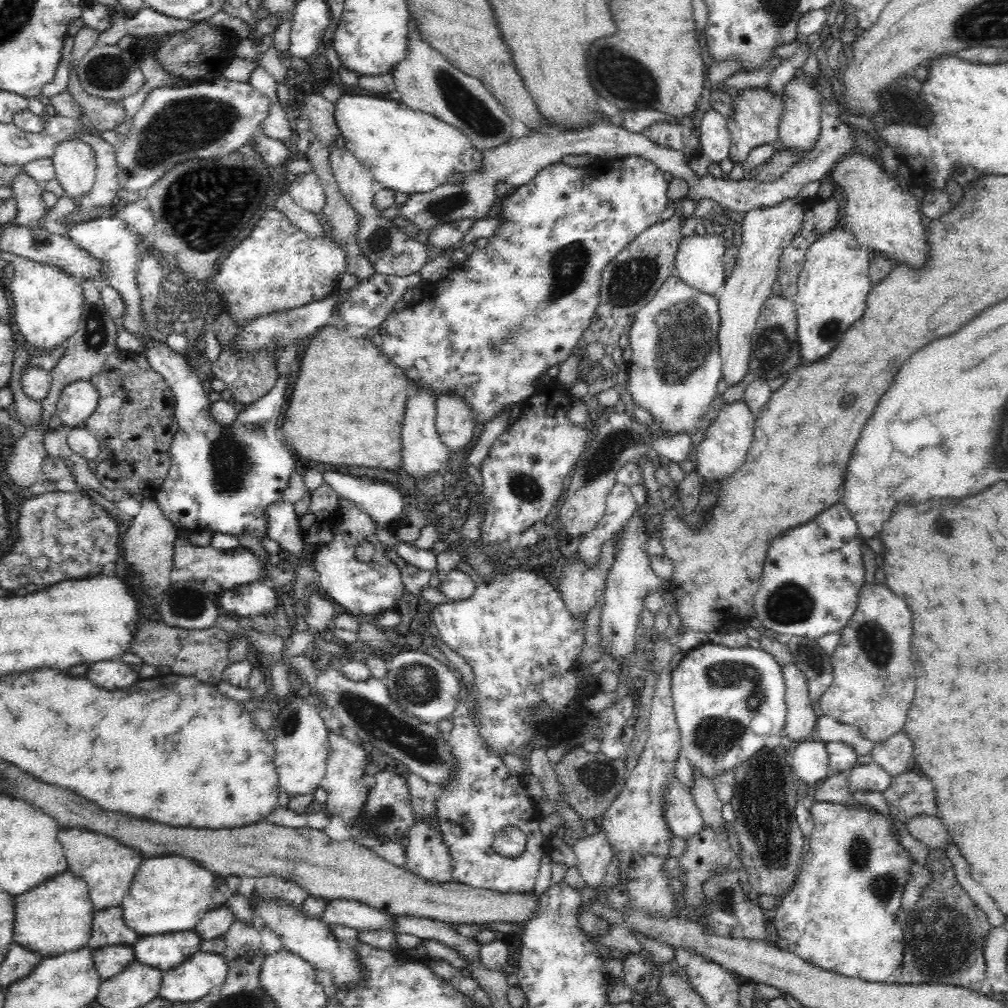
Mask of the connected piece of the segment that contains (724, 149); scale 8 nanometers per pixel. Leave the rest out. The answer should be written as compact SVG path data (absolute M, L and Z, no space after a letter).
M711 109L704 114L698 129L701 150L706 153L710 162L719 163L729 158L731 138L727 127L727 118Z

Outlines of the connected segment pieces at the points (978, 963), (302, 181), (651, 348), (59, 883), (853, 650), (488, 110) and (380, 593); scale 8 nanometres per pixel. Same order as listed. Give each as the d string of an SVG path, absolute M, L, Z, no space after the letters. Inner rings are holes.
M932 851L928 858L928 869L932 873L931 883L925 888L921 899L912 912L907 914L907 925L904 925L904 958L902 964L884 980L886 984L948 984L982 992L986 988L984 955L985 937L992 926L988 923L986 913L970 899L968 893L956 880L954 865L946 860L939 851Z
M316 173L299 174L298 178L288 185L288 193L298 206L322 217L326 197L323 184Z
M670 275L656 291L654 298L635 315L628 332L632 356L626 362L630 377L630 393L634 402L648 410L659 426L665 428L667 434L696 431L700 416L708 412L708 406L717 394L717 383L723 376L718 344L720 322L719 300L712 294L688 286L676 275Z
M66 870L52 880L46 880L38 888L16 896L16 920L14 920L14 942L30 952L38 952L42 958L50 958L88 947L92 930L94 908L88 896L85 880Z
M864 584L860 589L854 614L849 618L848 624L838 630L840 632L839 644L831 656L832 684L820 696L819 702L826 716L858 727L861 736L877 743L903 730L906 714L910 710L910 702L914 698L916 684L914 684L914 672L912 672L912 660L910 660L912 618L904 600L898 598L892 590L888 590L884 584Z
M409 14L406 25L406 56L390 72L395 90L400 92L401 102L462 131L481 151L508 142L511 139L512 119L504 114L504 110L500 110L499 102L488 92L482 81L458 70L442 53L422 40L413 14Z
M338 496L338 504L333 515L326 520L330 522L332 540L328 544L320 544L314 552L311 563L315 574L315 588L320 594L332 600L338 609L354 618L368 617L370 619L399 607L405 586L398 565L386 558L385 545L378 538L378 526L373 518L360 510L360 507L347 498ZM366 540L374 545L375 553L368 563L356 559L356 546Z

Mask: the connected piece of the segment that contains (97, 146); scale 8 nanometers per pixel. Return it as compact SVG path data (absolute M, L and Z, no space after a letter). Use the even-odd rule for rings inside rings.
M83 114L76 118L80 129L76 130L74 137L82 141L94 151L94 162L96 163L95 181L91 191L86 196L86 206L108 206L115 204L119 191L118 167L116 153L111 143L108 143L100 134L94 134L86 129L87 120Z

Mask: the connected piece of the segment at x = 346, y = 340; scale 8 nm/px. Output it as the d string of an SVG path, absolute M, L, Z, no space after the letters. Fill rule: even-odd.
M327 325L320 328L318 334L312 339L312 342L306 348L302 356L302 362L300 362L300 374L298 374L298 380L292 388L292 394L290 394L290 404L288 404L288 410L284 414L284 424L282 424L282 432L286 436L289 445L294 450L295 457L300 454L302 460L316 460L316 462L322 462L322 464L328 464L332 468L344 469L348 466L365 466L368 468L381 468L384 470L396 471L401 465L401 438L400 430L402 428L402 420L404 420L404 406L407 402L407 384L409 379L402 370L396 367L389 359L384 355L384 352L380 350L369 338L353 338L352 335L348 336L347 330L342 328L335 328Z

